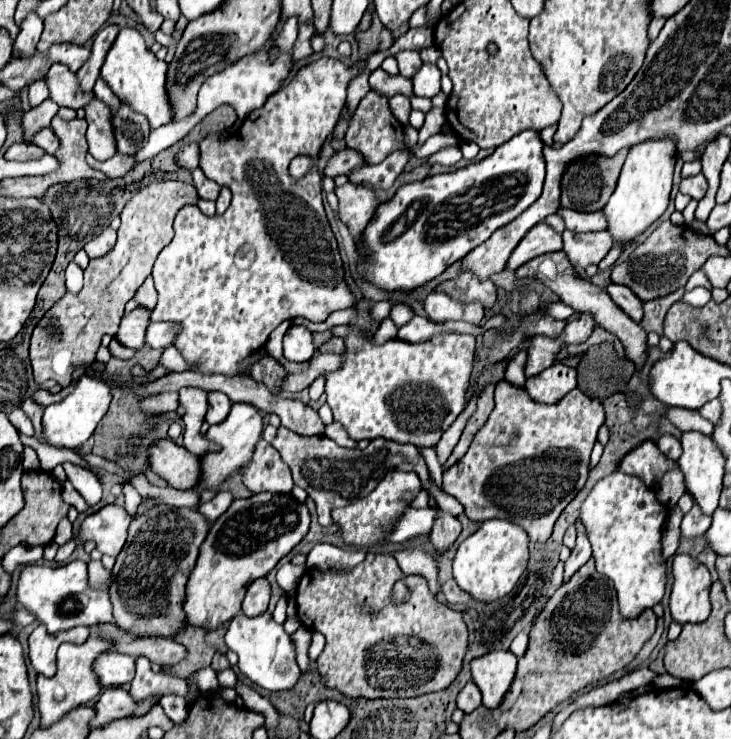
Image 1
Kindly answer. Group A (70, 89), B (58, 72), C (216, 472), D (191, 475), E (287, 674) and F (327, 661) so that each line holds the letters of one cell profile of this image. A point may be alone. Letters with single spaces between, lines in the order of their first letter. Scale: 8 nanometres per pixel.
A B
C
D
E
F

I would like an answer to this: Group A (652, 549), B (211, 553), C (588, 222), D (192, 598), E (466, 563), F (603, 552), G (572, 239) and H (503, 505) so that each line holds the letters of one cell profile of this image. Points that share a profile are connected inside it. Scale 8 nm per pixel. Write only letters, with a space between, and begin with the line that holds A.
A F
B D
C
E
G
H

